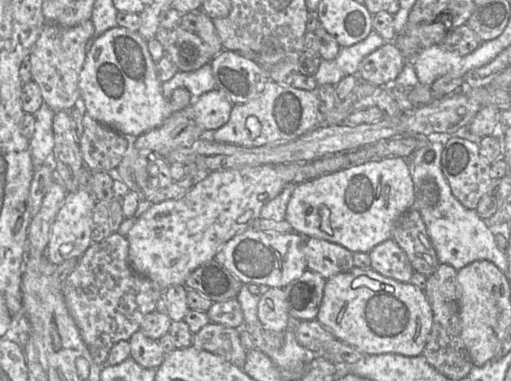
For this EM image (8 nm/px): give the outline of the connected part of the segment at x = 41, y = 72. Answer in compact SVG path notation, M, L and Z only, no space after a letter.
M91 20L74 27L46 21L29 60L32 81L39 86L43 102L53 112L70 111L80 97L79 77L85 63L86 44L93 34L94 25Z

